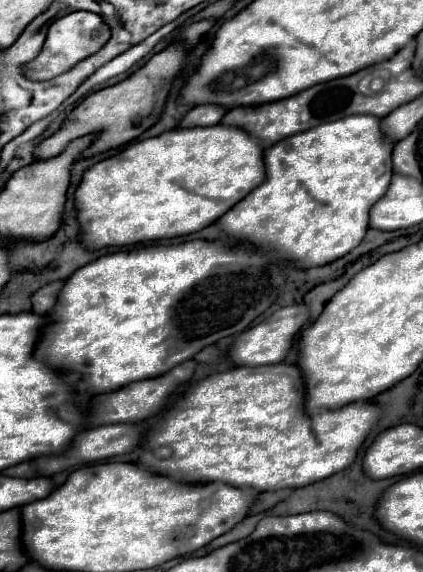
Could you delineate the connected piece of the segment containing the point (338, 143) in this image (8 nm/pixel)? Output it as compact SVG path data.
M349 115L291 135L265 151L265 183L217 223L227 235L275 249L297 267L331 263L363 241L369 211L389 189L391 153L393 139L385 139L381 119L373 115Z

